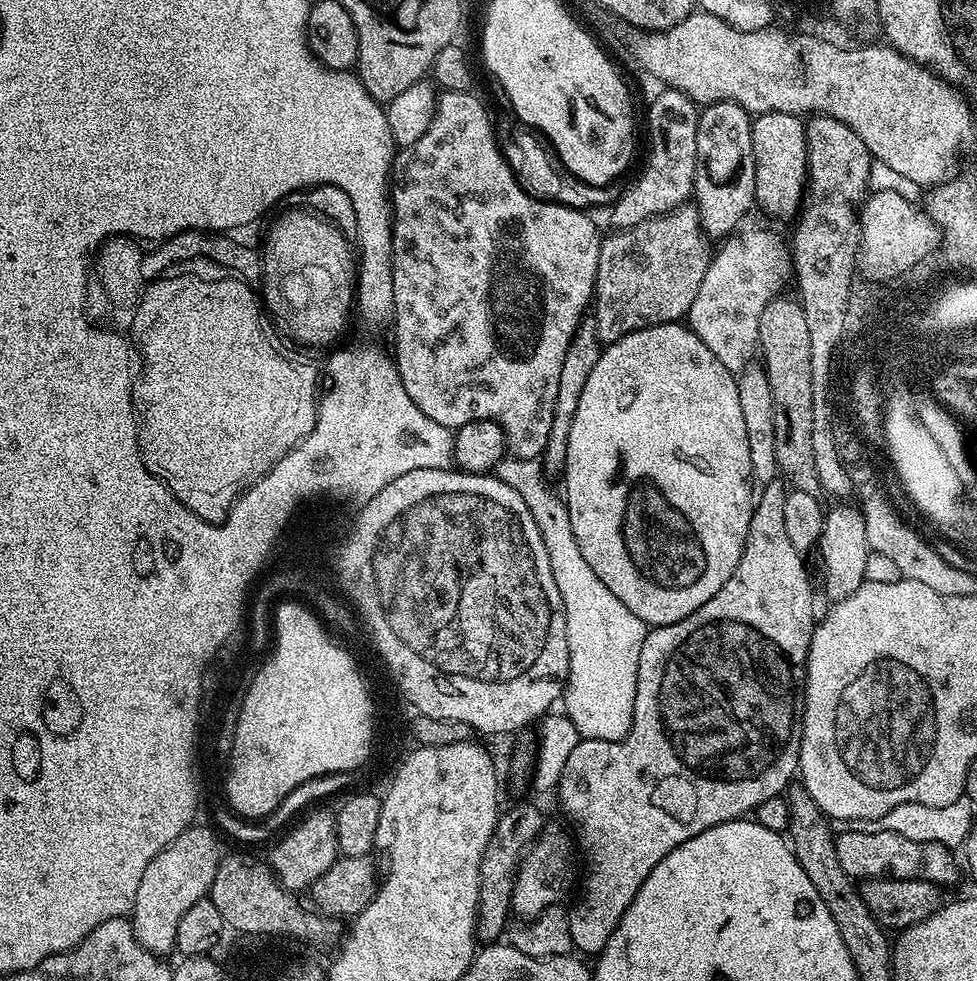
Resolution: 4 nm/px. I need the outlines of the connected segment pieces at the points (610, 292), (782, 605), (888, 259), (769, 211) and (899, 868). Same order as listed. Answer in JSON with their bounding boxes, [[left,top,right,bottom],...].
[[594,202,709,345],[558,482,818,957],[858,188,938,282],[752,112,808,221],[835,832,956,886]]

